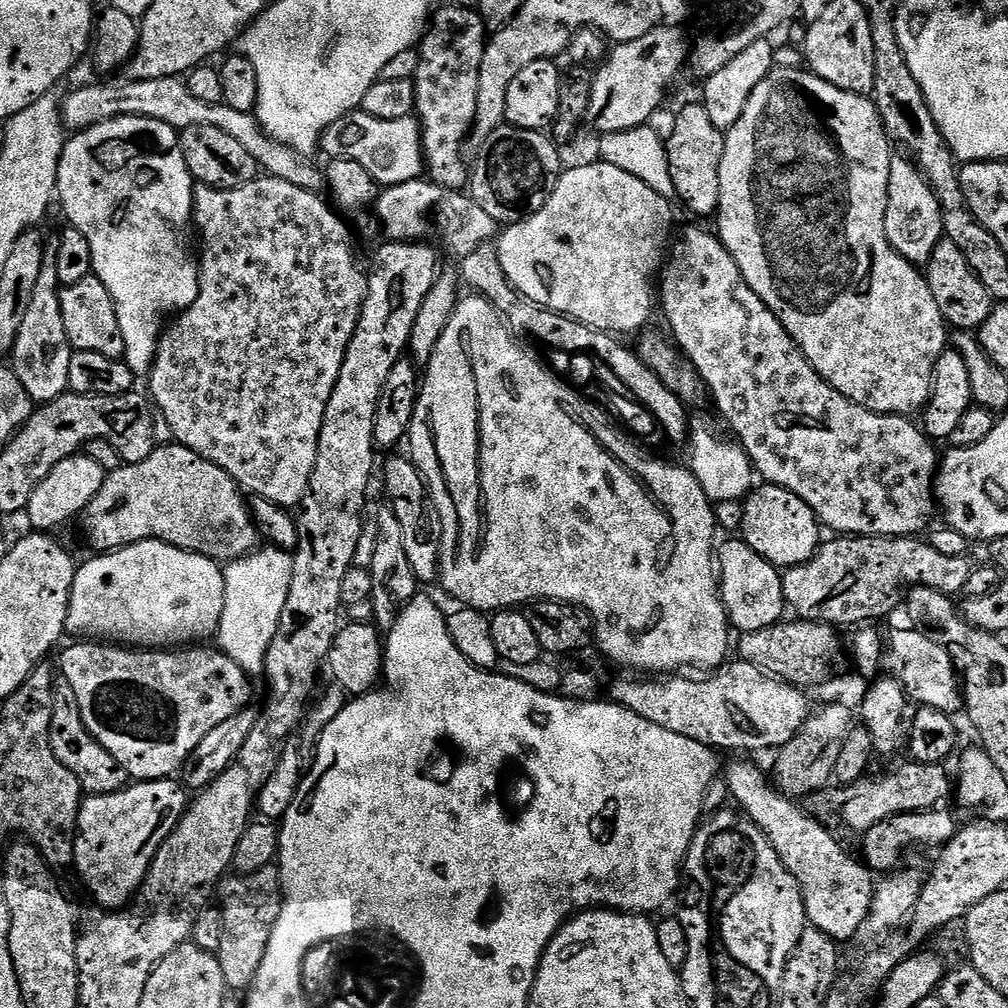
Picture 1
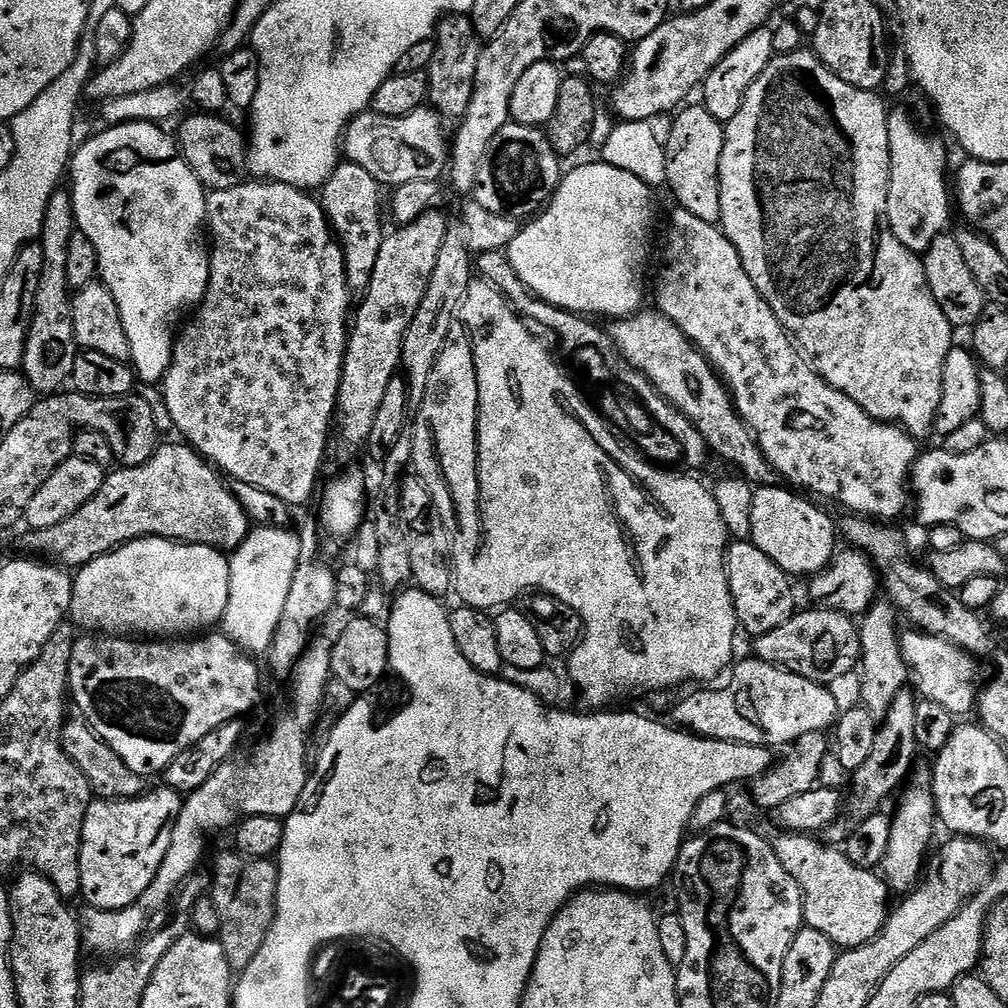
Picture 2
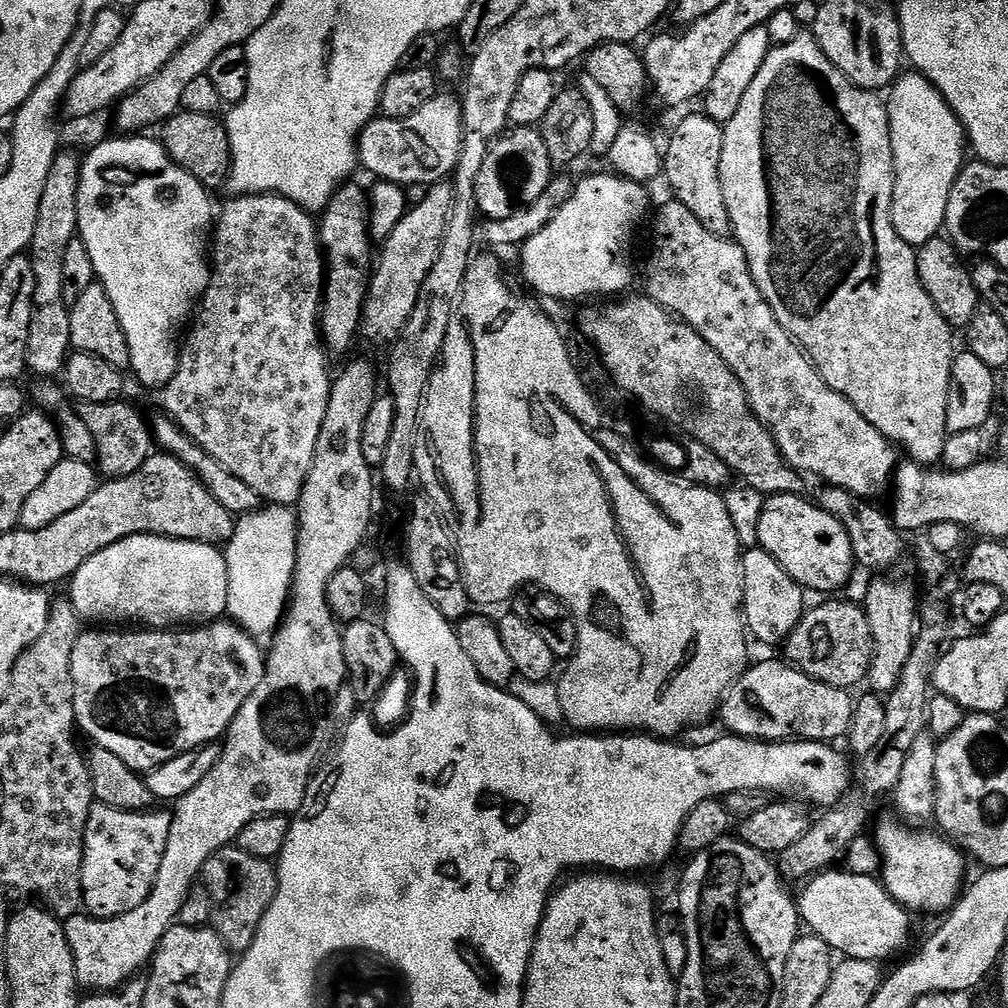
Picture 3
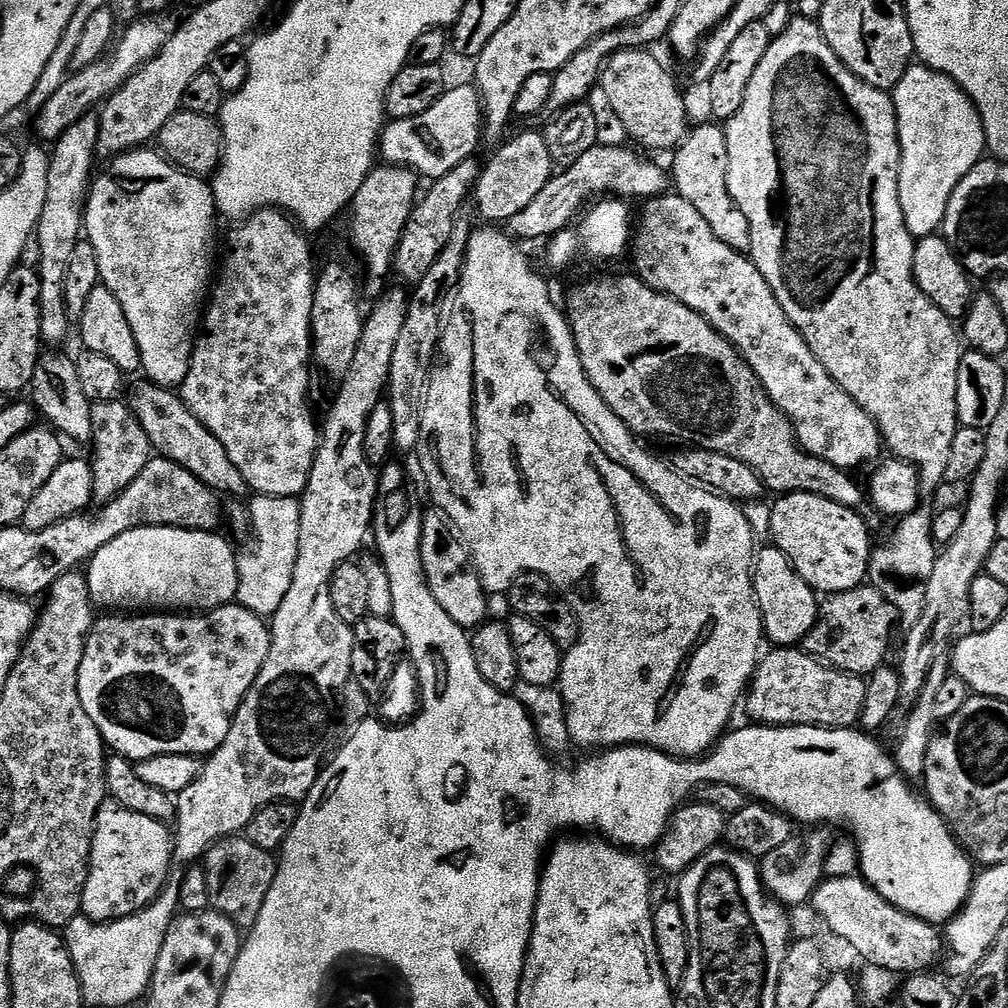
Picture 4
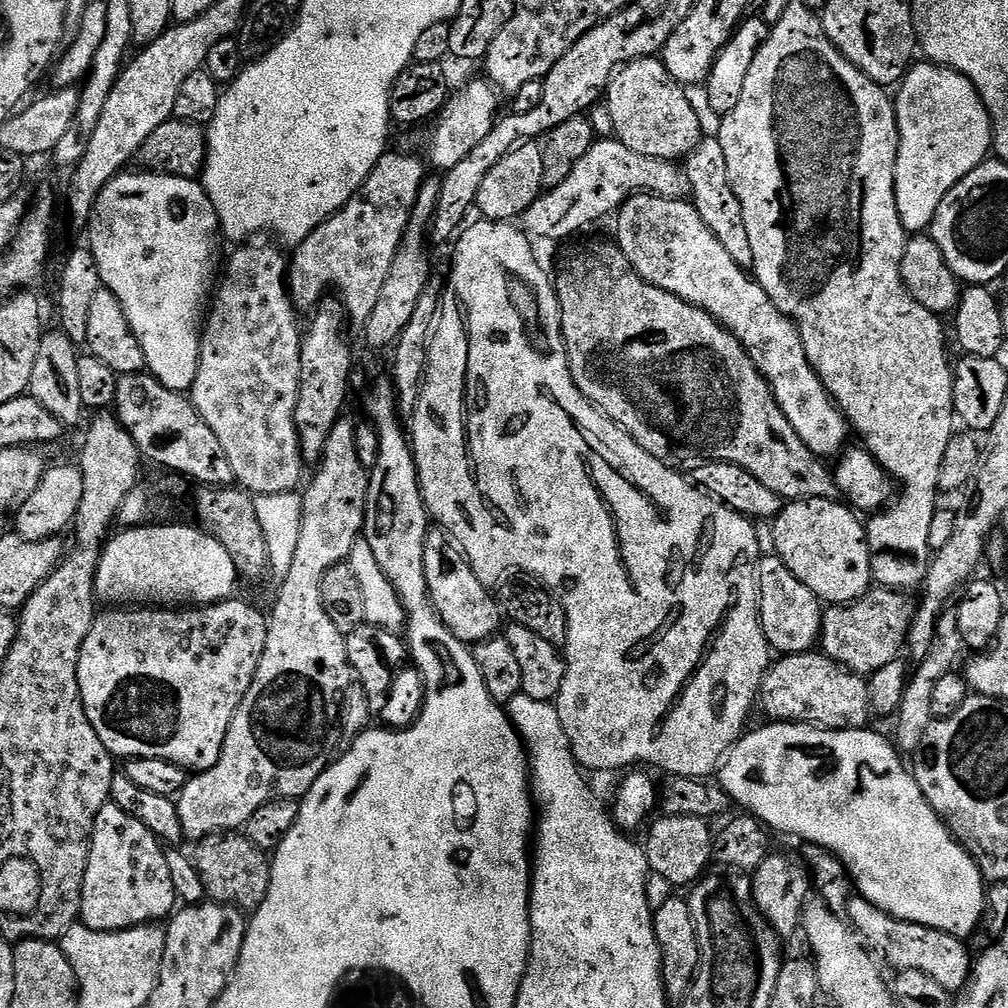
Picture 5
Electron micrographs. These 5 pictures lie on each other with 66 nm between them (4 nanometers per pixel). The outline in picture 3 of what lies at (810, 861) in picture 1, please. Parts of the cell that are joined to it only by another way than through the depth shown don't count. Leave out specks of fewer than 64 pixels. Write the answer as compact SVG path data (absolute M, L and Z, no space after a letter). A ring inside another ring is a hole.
M825 870L803 885L804 893L798 896L798 907L803 927L811 935L820 936L822 942L831 946L833 953L850 960L875 960L885 962L895 952L908 944L912 932L909 909L898 903L876 876L859 876L847 870Z

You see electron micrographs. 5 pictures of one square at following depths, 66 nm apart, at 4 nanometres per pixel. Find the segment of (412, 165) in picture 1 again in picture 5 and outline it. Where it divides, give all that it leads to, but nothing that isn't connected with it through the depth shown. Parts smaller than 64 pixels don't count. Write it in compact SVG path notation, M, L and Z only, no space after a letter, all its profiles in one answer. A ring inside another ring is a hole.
M487 78L472 80L457 96L455 93L431 125L433 128L432 133L428 136L429 157L427 156L430 164L430 159L432 159L434 167L449 170L461 162L466 154L470 154L470 150L474 149L474 146L480 145L482 138L486 138L486 134L490 134L490 130L501 115L500 99L502 99L501 93L496 85Z

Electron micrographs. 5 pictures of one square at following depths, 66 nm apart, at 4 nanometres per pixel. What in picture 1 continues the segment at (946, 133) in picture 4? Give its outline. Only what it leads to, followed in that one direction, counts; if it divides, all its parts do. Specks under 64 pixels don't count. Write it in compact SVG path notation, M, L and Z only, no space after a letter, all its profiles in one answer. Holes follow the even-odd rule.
M900 154L893 155L886 202L886 238L890 238L890 246L894 246L894 250L898 250L898 254L911 264L924 266L943 236L942 210L928 180L911 159Z

